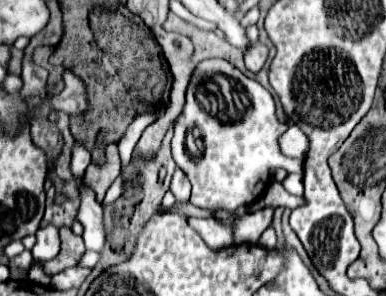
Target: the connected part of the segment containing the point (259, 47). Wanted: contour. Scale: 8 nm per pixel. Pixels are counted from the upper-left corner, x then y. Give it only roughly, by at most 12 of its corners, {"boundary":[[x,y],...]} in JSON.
{"boundary":[[261,42],[245,48],[245,66],[261,70],[269,50]]}

